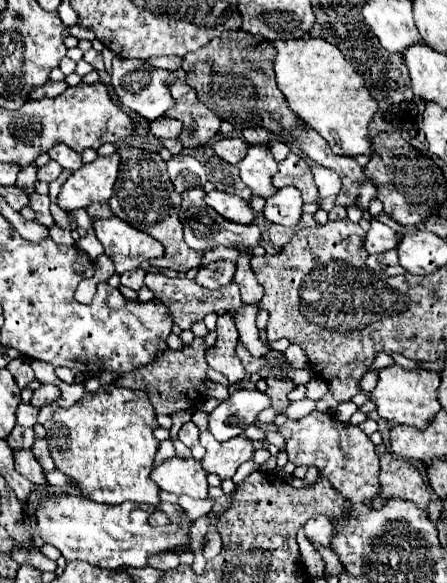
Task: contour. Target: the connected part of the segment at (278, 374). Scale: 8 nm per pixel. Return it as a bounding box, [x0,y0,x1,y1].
[266,369,296,413]

